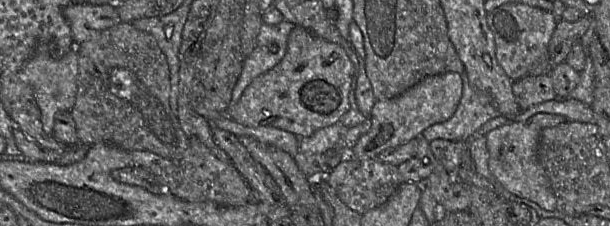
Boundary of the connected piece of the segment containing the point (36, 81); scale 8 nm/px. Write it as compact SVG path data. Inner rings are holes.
M39 43L35 53L18 72L19 78L33 90L41 114L42 128L48 136L53 133L56 115L70 112L75 104L78 76L78 57L75 49L76 47L60 59L54 59L48 52L47 43Z

